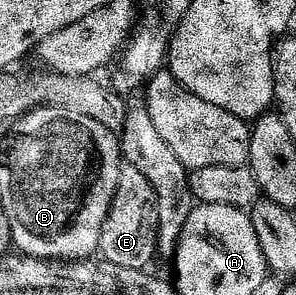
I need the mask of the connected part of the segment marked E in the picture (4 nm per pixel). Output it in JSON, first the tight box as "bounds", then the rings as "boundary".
{"bounds":[99,165,157,271],"boundary":[[[128,165],[122,169],[121,176],[115,179],[109,213],[99,237],[99,255],[113,265],[145,271],[157,252],[157,195],[140,168]]]}

